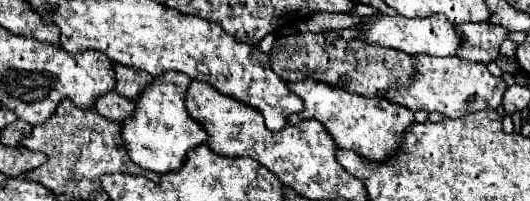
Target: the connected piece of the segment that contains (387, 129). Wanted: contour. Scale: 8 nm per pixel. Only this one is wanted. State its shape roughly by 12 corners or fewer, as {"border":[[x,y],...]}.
{"border":[[312,78],[288,88],[338,148],[384,162],[414,120],[380,96]]}

